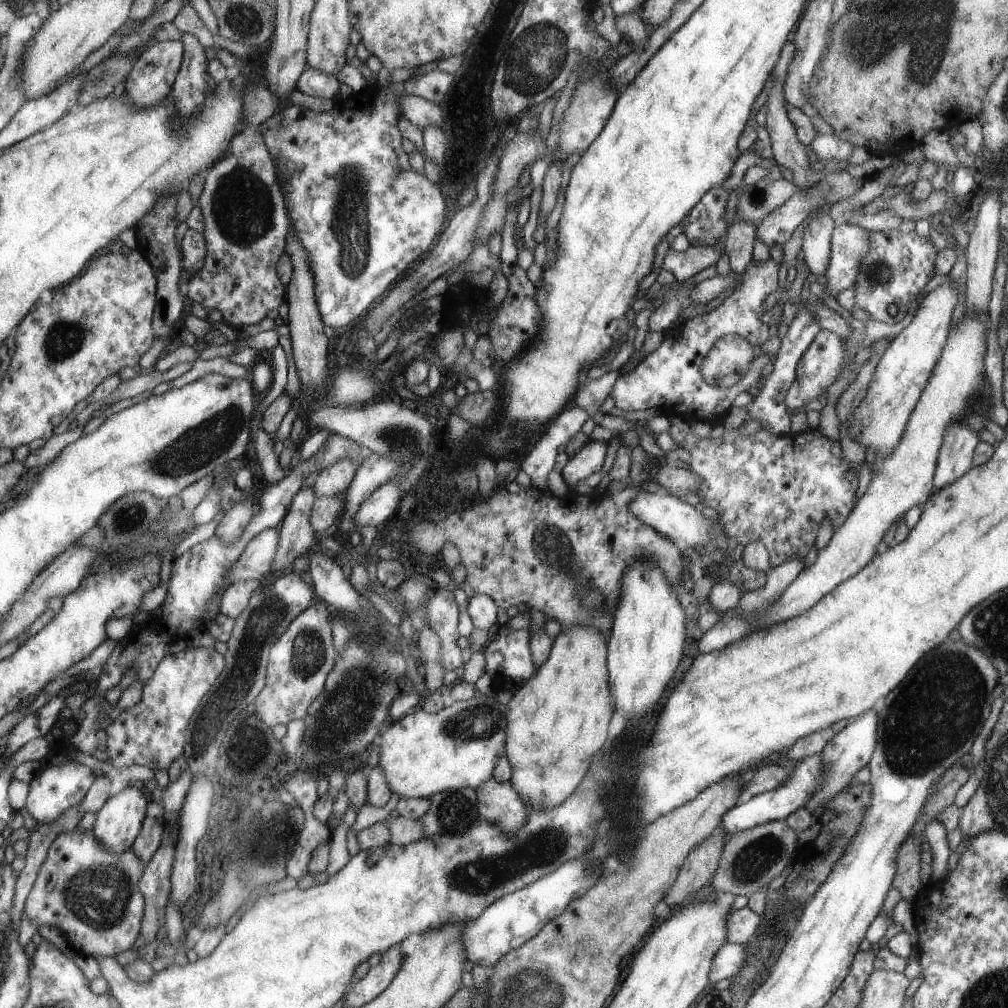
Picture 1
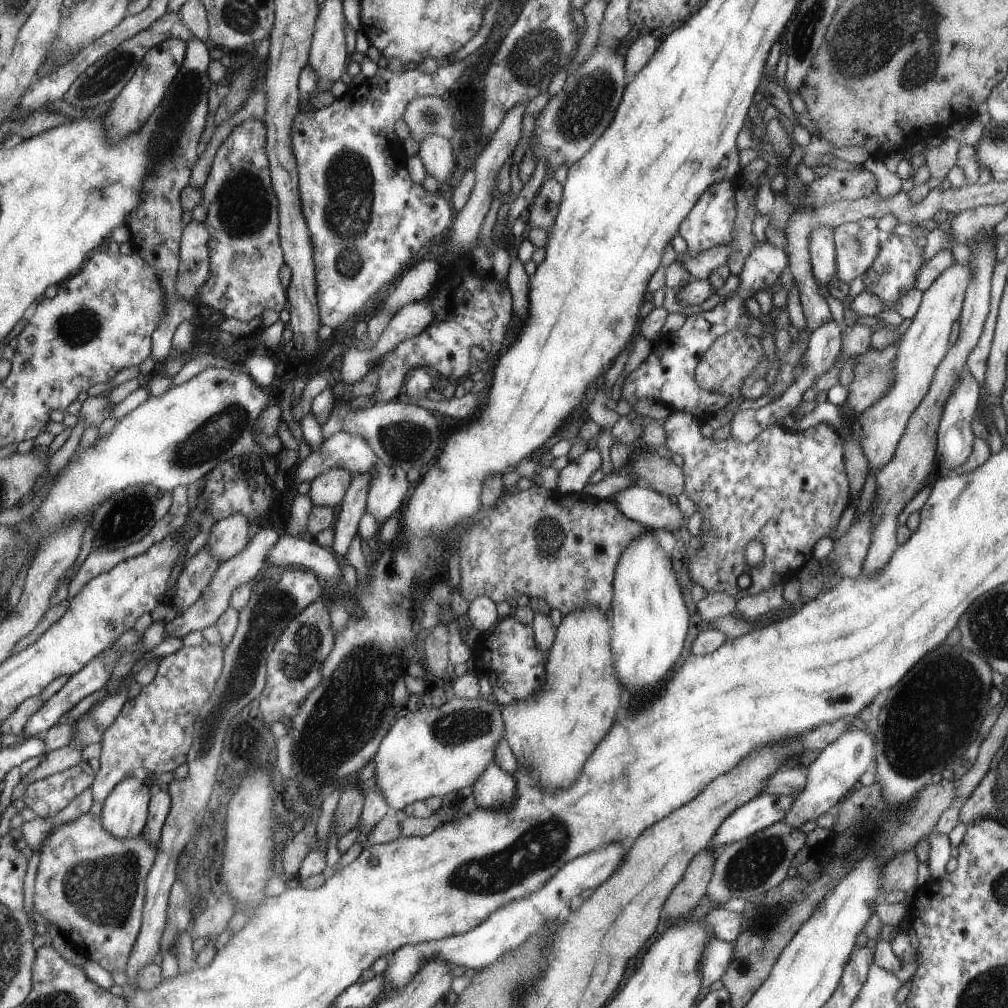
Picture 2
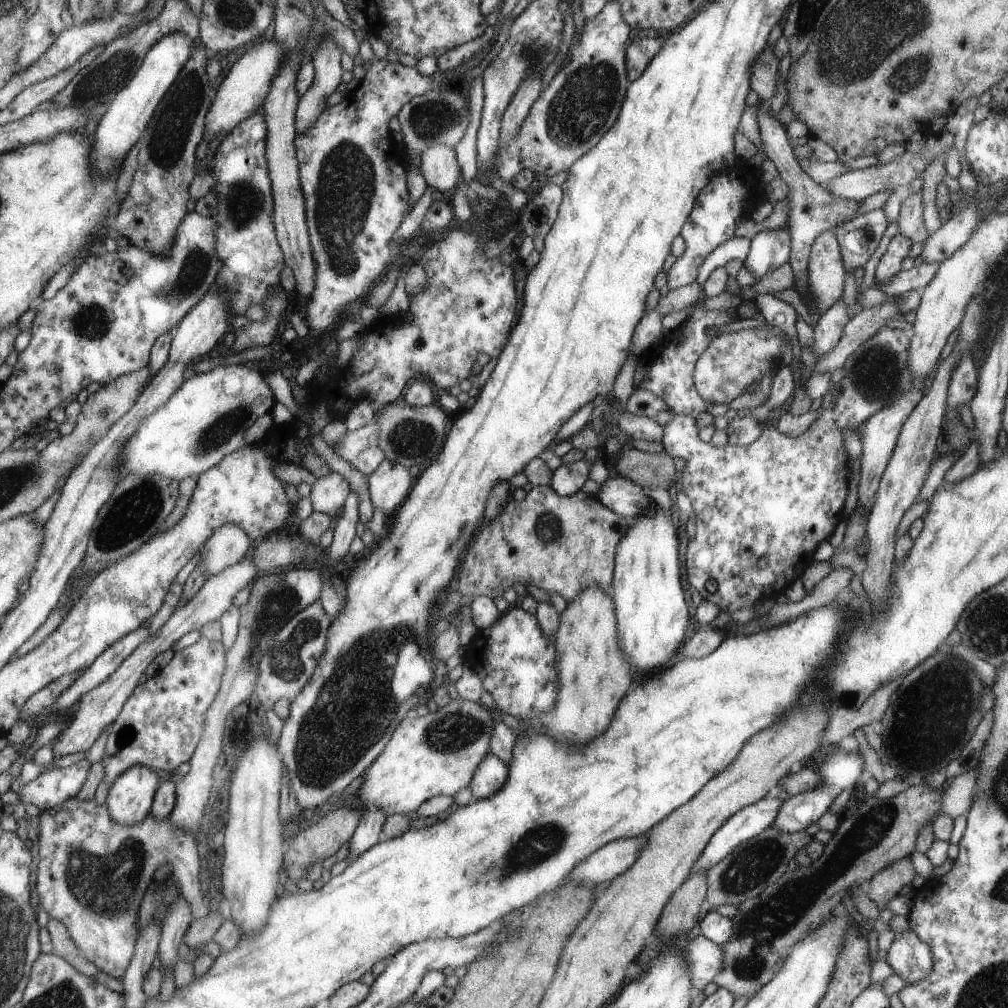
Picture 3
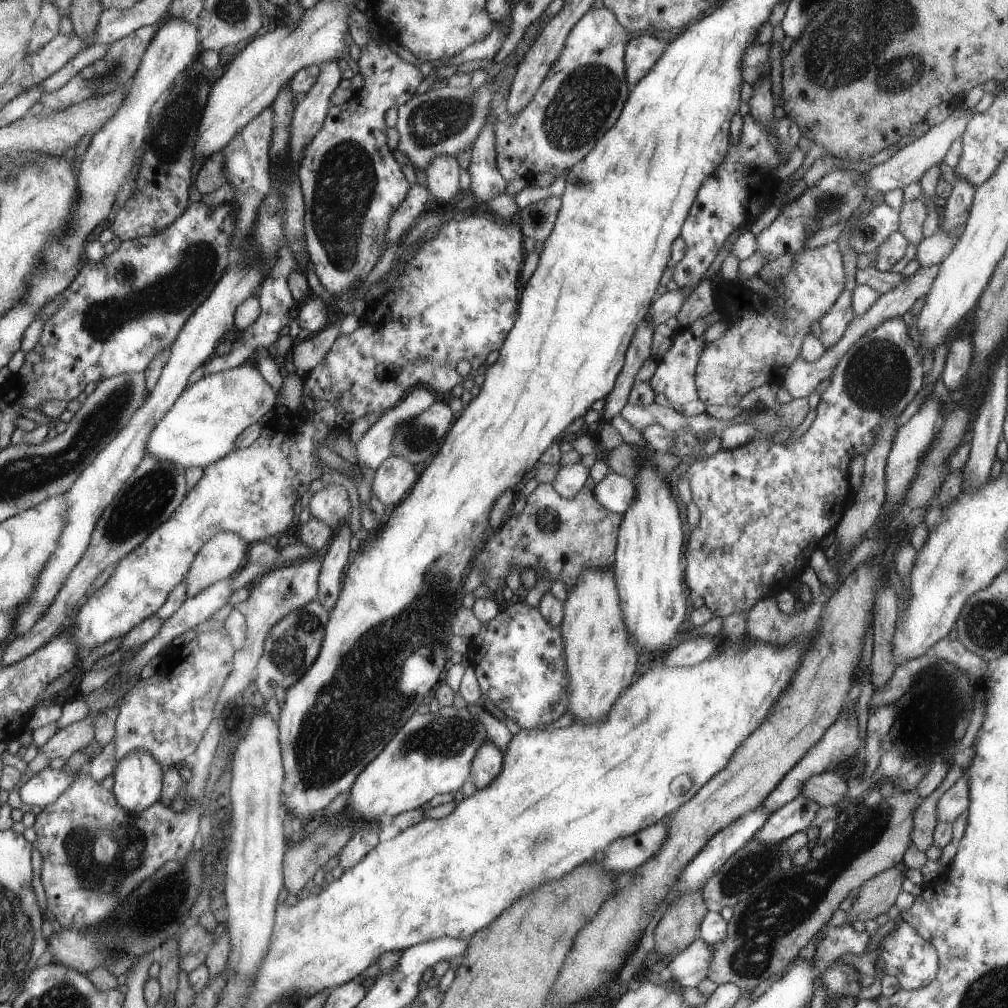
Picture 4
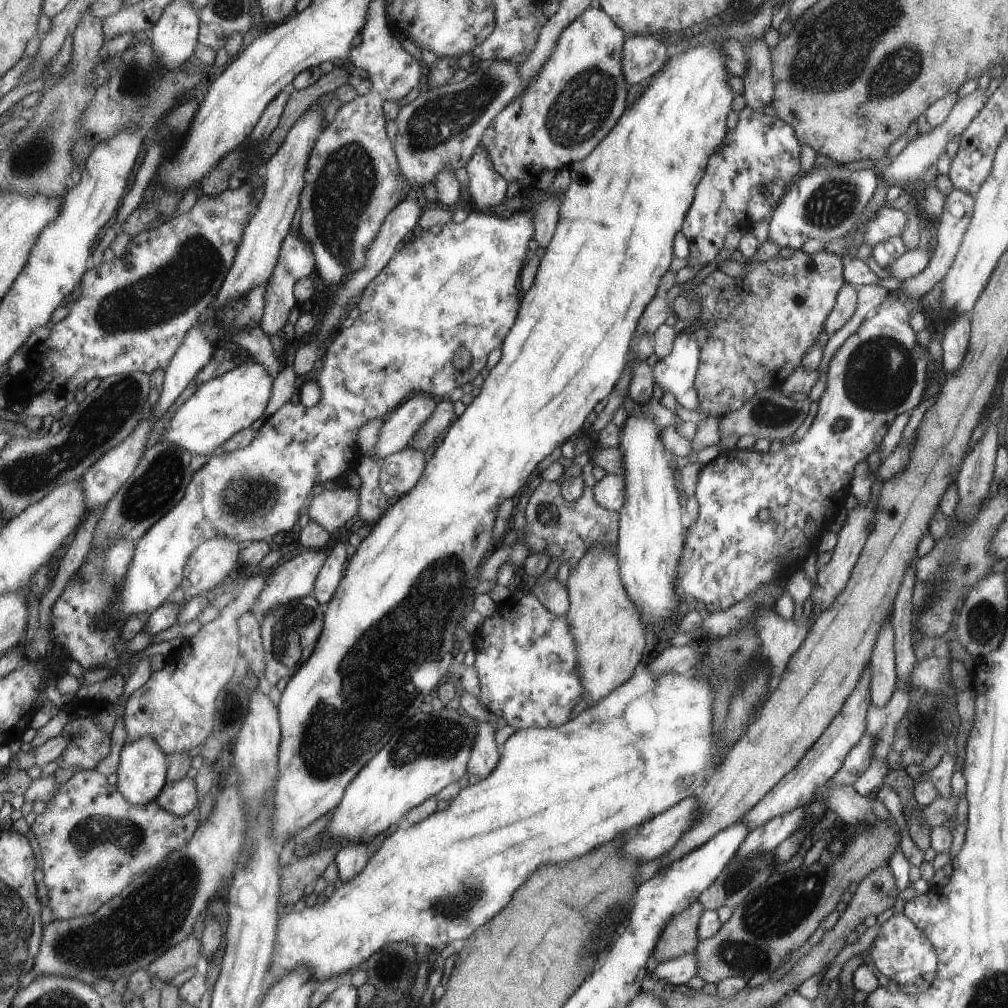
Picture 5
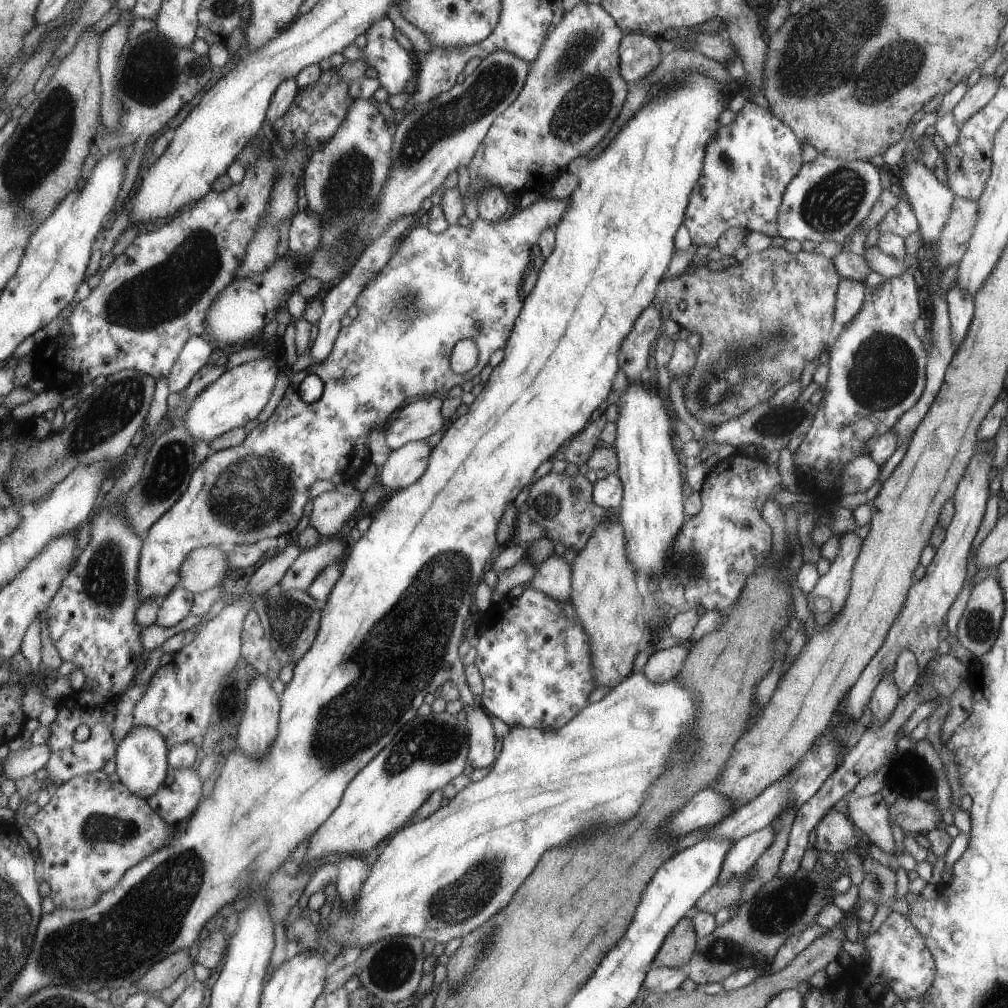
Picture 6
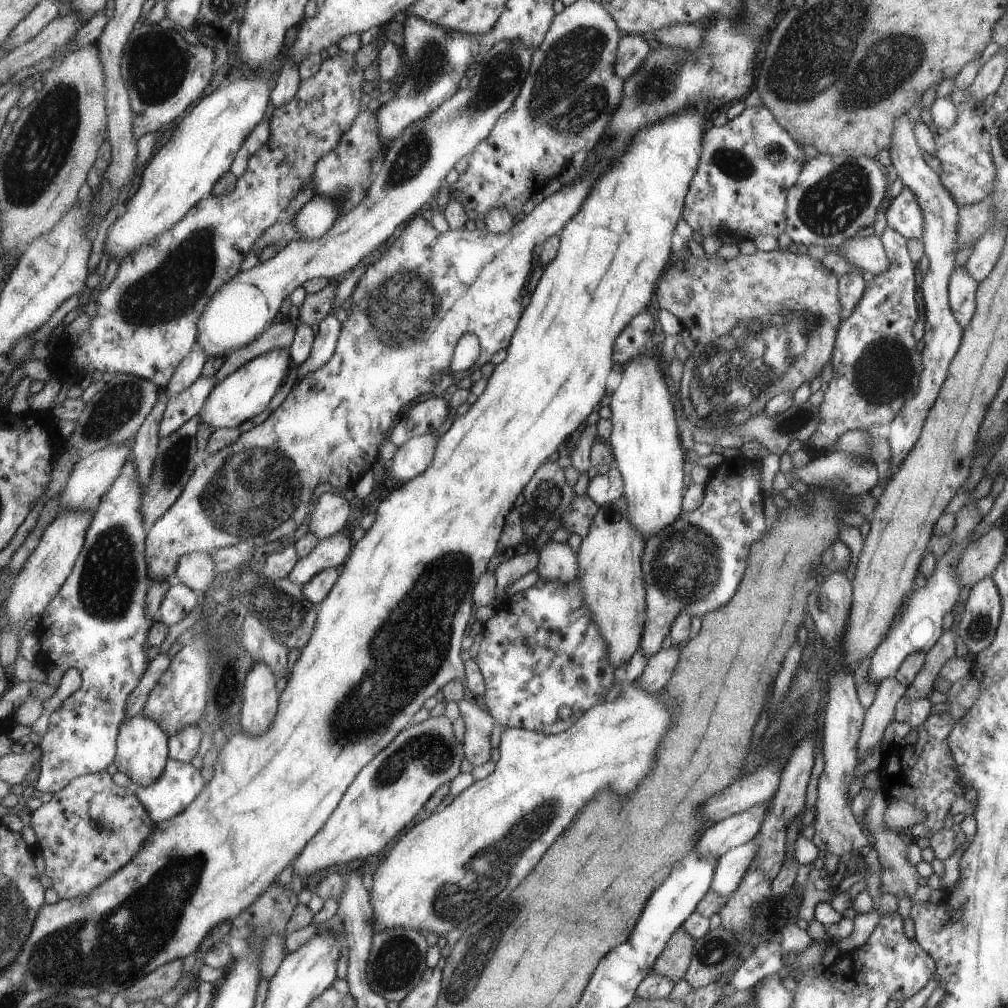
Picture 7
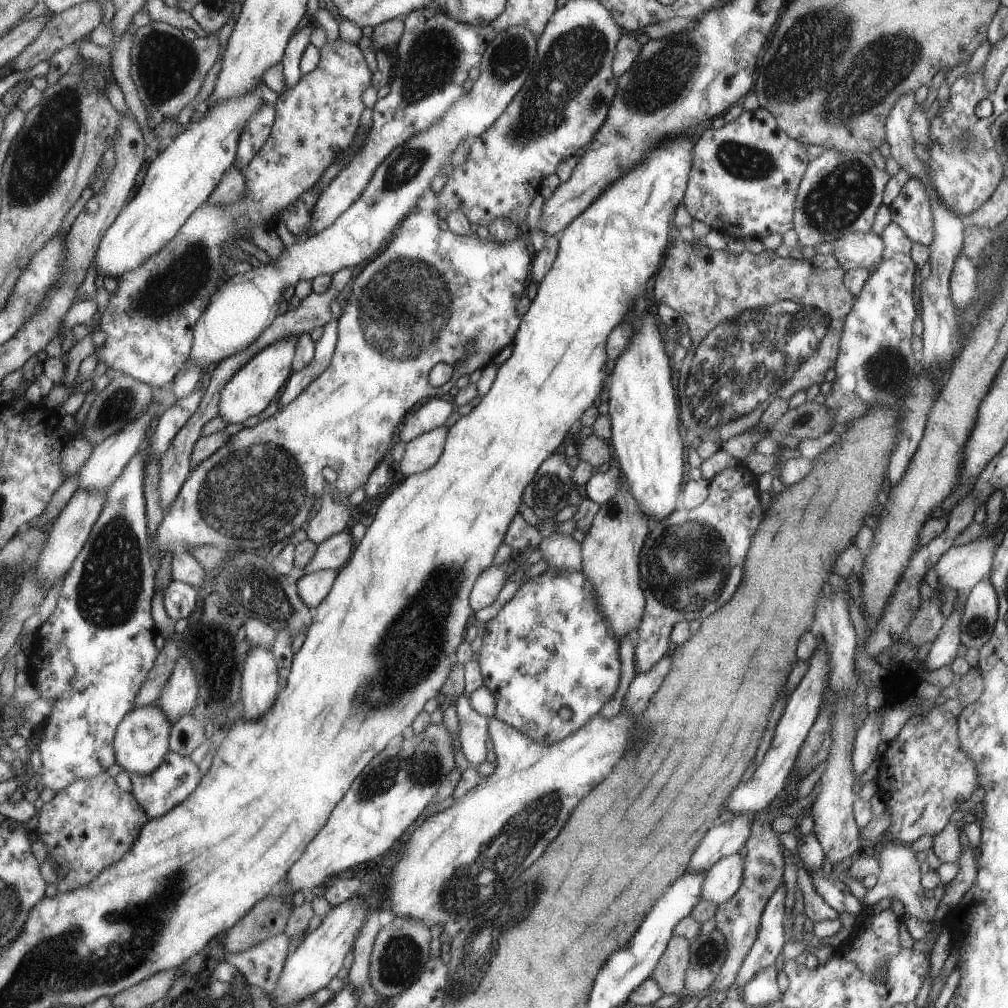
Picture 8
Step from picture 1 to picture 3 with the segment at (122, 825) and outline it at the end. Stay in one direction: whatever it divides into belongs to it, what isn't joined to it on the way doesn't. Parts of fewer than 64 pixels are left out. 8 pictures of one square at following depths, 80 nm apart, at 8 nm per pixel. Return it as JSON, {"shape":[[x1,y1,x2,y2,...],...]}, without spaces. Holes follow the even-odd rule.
{"shape":[[135,765,120,774,106,799,112,819,127,826,151,816,163,777,162,773,147,765]]}

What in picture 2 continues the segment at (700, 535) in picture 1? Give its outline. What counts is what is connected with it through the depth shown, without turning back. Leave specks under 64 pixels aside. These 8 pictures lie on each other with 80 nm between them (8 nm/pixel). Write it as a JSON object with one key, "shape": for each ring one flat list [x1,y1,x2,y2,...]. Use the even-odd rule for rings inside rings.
{"shape":[[639,484,629,485,605,499,614,503,628,519,649,529,661,530,669,536,681,526,683,520,687,520,673,498,660,495,651,488,641,488]]}

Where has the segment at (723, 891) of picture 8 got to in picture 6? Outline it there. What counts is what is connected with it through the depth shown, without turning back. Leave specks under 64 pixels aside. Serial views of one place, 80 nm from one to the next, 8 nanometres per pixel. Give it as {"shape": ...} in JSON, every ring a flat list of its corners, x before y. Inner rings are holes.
{"shape":[[769,824,731,844,731,848,727,849,726,856,723,857,722,868,719,869,716,883,723,885,747,872,750,866,767,850,775,833,777,833,776,829]]}

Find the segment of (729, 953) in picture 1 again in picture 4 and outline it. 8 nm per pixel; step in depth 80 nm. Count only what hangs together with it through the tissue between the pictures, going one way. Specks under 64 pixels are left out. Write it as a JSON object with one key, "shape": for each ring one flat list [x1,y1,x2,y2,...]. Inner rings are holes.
{"shape":[[695,939,689,946,673,956,658,976,661,979,672,979,680,986,694,987,700,980,707,978,710,960,710,944,704,940]]}

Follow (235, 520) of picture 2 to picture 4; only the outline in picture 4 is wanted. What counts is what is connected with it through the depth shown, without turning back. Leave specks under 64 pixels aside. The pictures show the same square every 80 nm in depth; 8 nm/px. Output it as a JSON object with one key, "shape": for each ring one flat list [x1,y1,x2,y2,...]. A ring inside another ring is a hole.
{"shape":[[223,533,214,536,197,553,189,572,187,596,193,598,202,590,220,580,235,576,247,563,251,546,237,533]]}

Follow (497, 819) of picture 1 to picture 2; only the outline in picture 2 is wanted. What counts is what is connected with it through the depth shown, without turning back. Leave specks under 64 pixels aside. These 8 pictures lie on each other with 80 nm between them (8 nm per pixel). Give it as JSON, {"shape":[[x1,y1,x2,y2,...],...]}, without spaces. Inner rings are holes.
{"shape":[[494,761,471,785,477,807,508,807,514,799,514,779]]}

